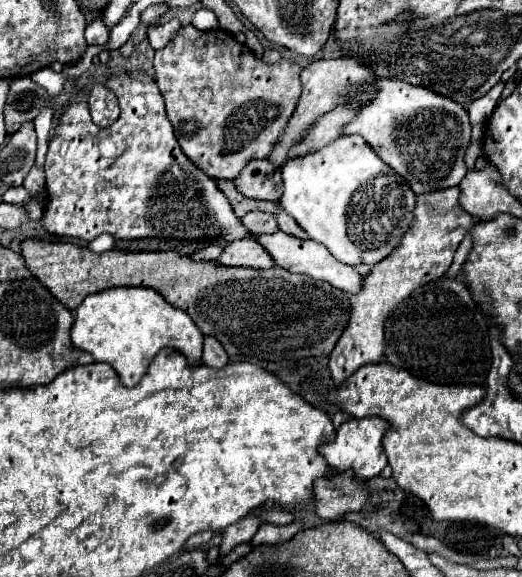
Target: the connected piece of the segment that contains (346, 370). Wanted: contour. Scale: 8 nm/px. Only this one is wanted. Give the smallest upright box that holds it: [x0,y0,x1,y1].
[329,187,475,385]

